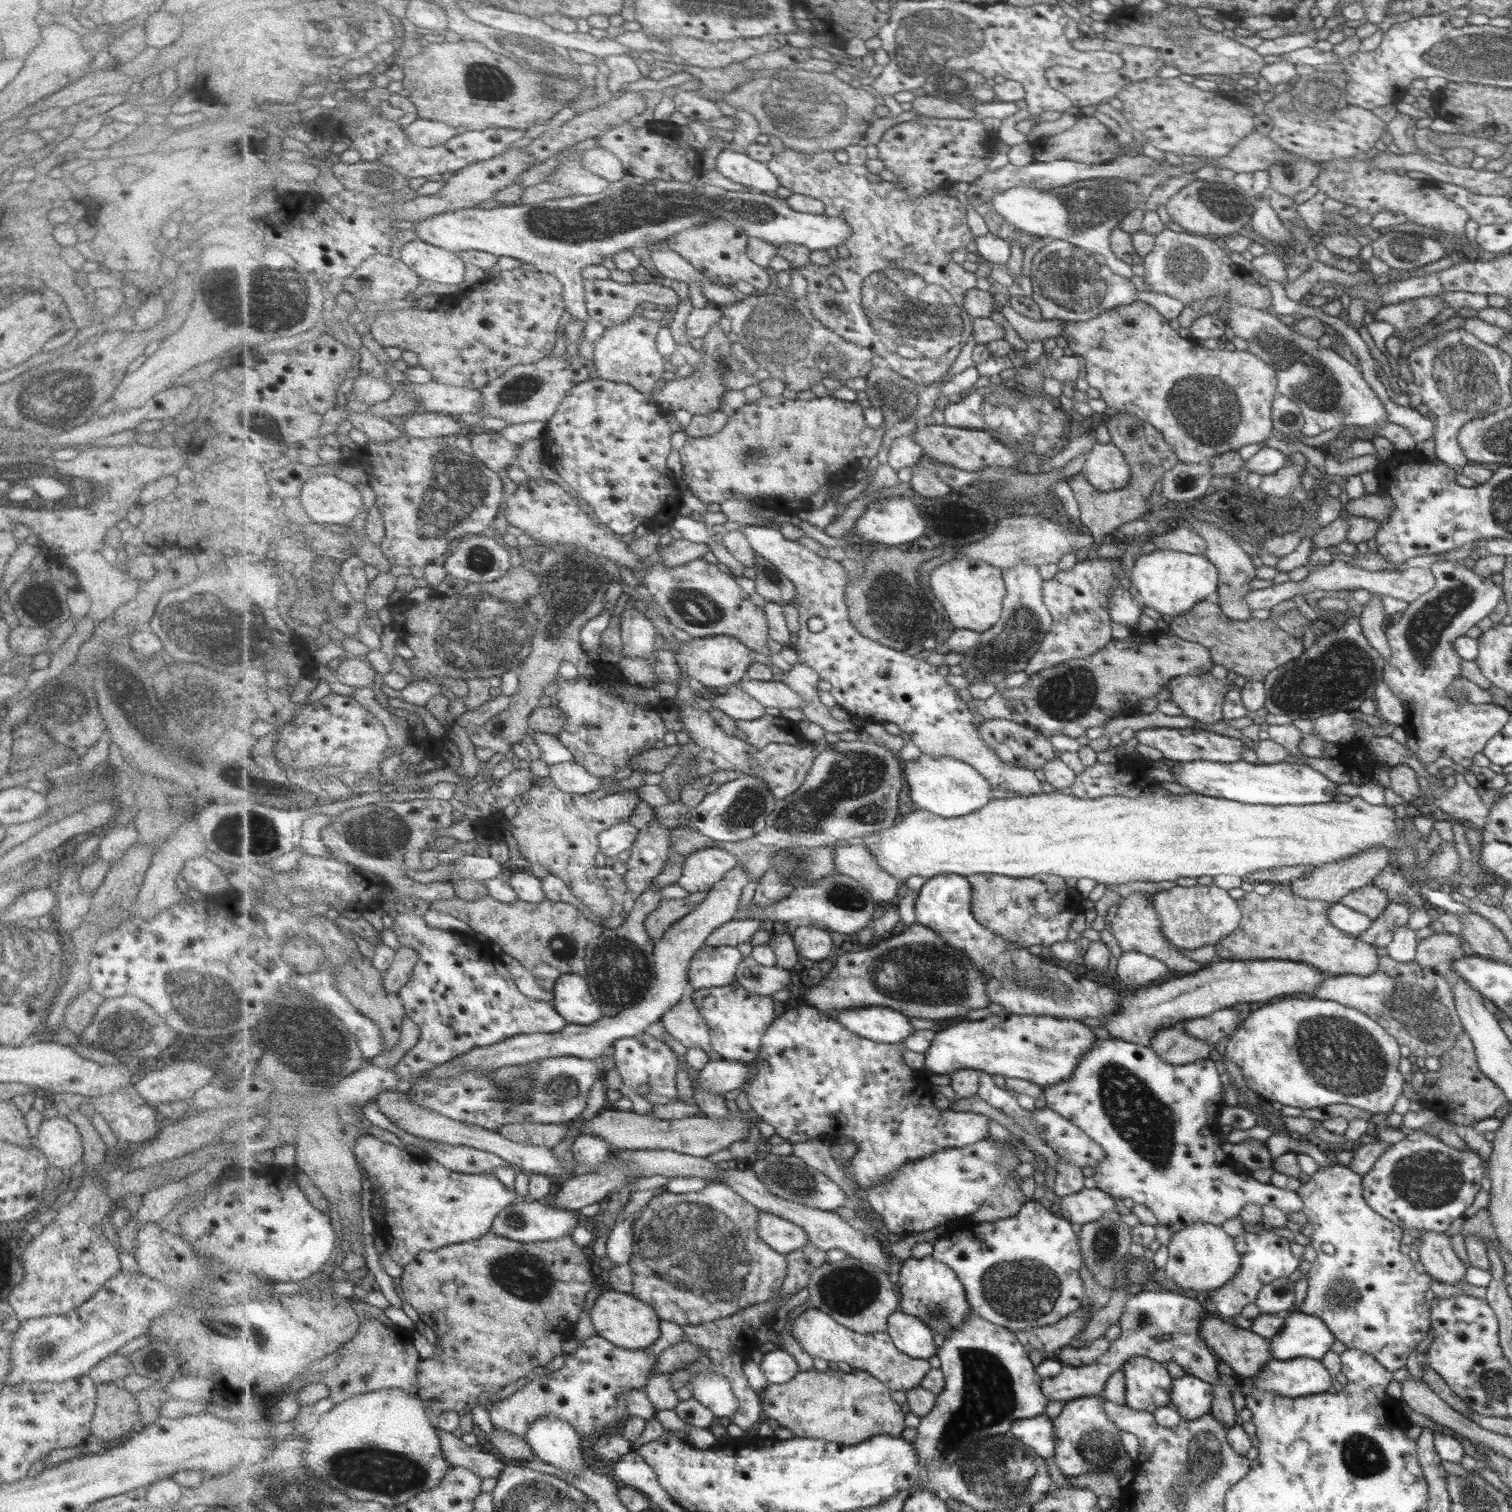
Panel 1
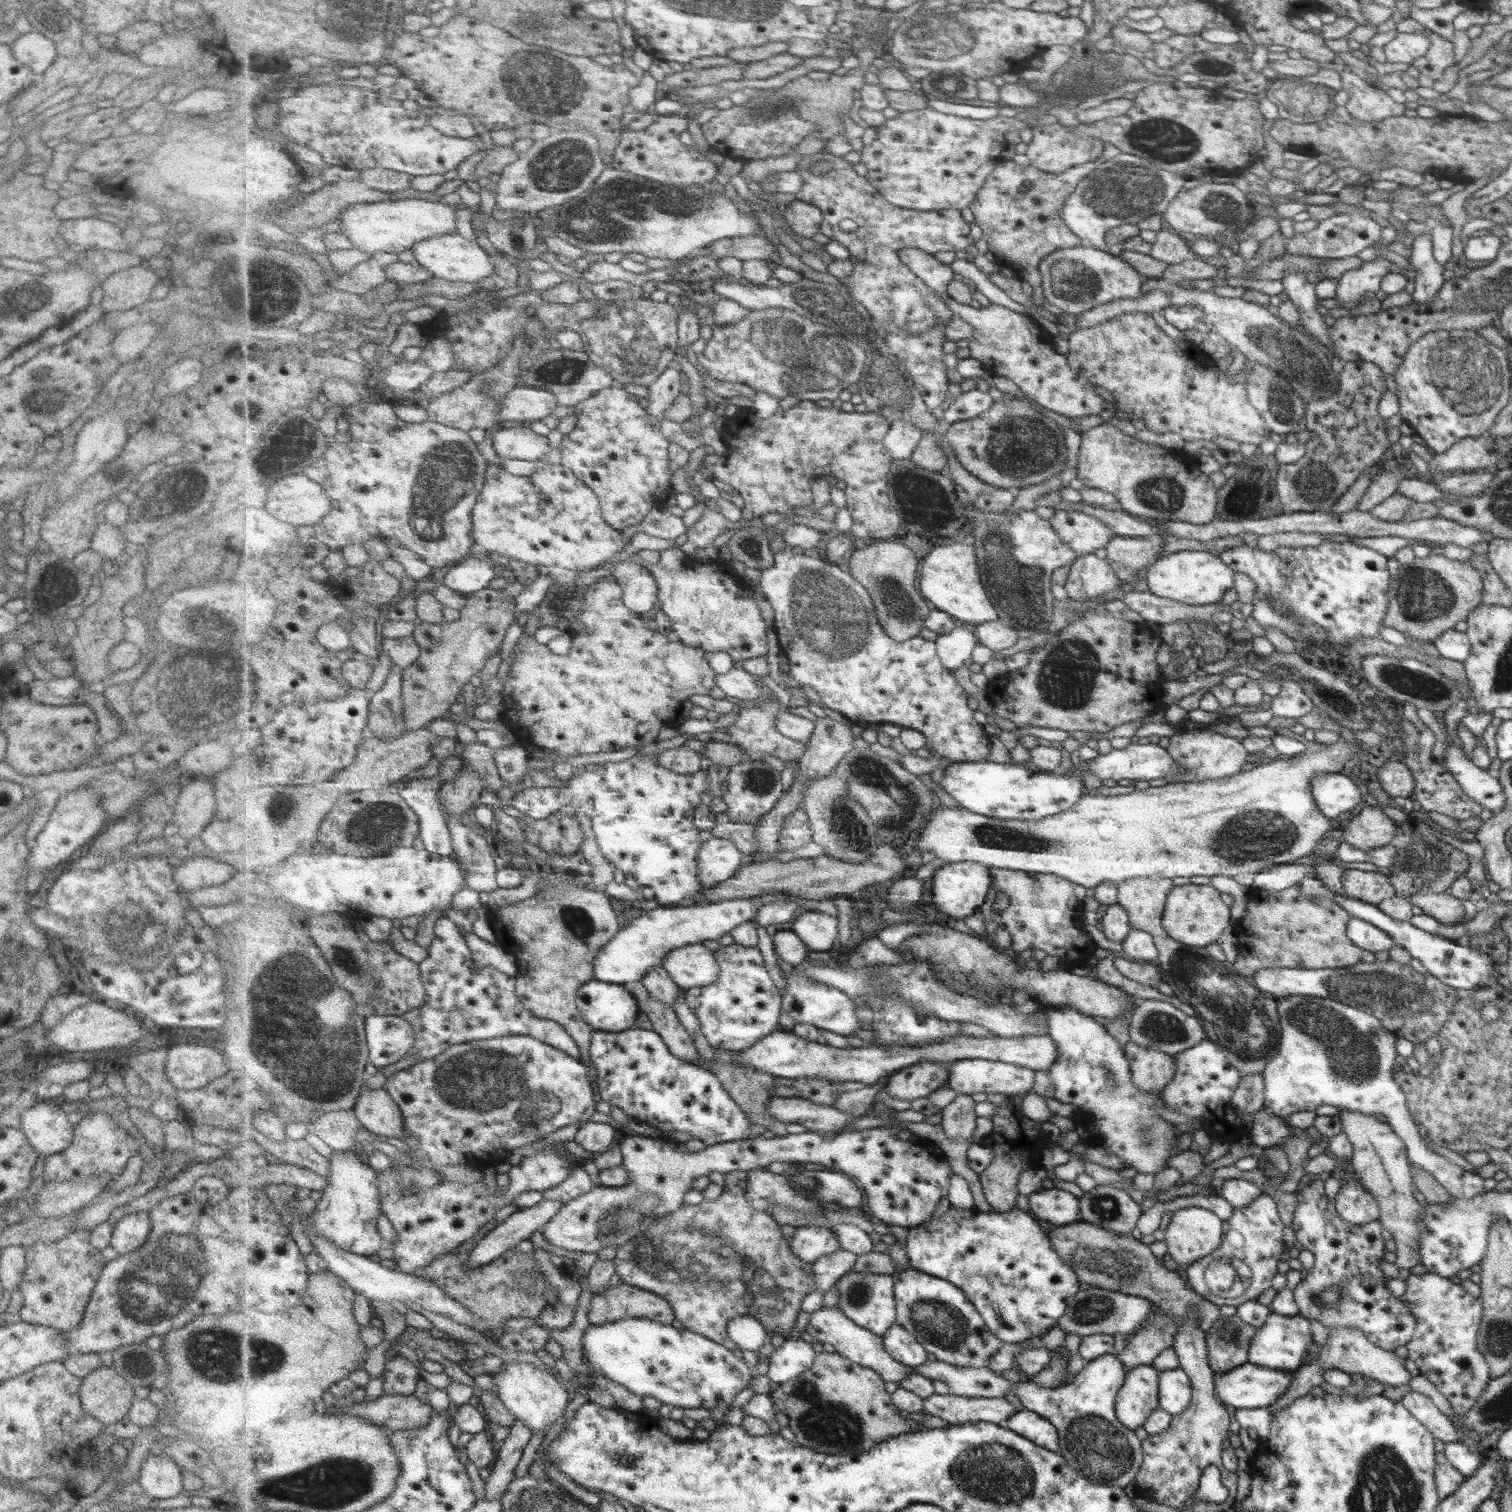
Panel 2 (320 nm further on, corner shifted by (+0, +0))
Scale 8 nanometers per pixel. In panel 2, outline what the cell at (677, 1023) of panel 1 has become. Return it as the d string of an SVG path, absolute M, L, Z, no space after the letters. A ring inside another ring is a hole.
M664 965L655 966L654 970L650 970L650 974L646 974L642 983L654 998L658 998L660 1002L666 1002L668 1006L674 1008L674 1012L677 1012L676 1006L678 1006L682 988L673 980Z

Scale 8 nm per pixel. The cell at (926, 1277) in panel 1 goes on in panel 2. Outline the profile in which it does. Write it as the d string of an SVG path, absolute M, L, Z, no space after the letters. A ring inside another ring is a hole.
M916 1268L903 1274L896 1285L899 1319L940 1361L962 1367L984 1368L998 1354L1001 1338L987 1325L981 1311L962 1287Z

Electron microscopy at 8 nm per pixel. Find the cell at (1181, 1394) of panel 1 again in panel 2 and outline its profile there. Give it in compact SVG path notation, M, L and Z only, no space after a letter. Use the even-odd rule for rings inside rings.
M1180 1367L1159 1374L1160 1407L1173 1417L1184 1412L1192 1400L1192 1383Z

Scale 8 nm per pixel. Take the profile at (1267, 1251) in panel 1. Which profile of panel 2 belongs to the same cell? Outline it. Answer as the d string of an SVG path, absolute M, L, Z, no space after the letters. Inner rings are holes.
M1260 1193L1259 1197L1256 1197L1250 1205L1233 1210L1232 1216L1226 1221L1224 1238L1217 1250L1212 1252L1209 1257L1202 1258L1201 1261L1185 1268L1186 1278L1189 1282L1188 1286L1197 1291L1202 1298L1216 1303L1219 1307L1223 1303L1240 1306L1243 1302L1257 1299L1260 1294L1271 1287L1272 1278L1278 1274L1278 1262L1282 1258L1282 1252L1284 1252L1284 1242L1282 1242L1284 1234L1282 1234L1282 1230L1284 1230L1284 1224L1278 1216L1276 1202L1270 1196L1266 1196L1265 1193ZM1224 1256L1244 1262L1251 1270L1252 1277L1250 1286L1244 1291L1244 1294L1223 1301L1220 1296L1214 1296L1209 1292L1209 1288L1205 1283L1205 1271L1213 1259Z

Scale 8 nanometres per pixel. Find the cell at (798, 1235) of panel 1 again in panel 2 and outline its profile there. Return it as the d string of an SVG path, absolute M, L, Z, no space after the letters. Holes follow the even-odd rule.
M808 1225L799 1227L798 1234L790 1242L790 1246L805 1262L816 1264L822 1257L842 1250L843 1242L841 1236L830 1227Z

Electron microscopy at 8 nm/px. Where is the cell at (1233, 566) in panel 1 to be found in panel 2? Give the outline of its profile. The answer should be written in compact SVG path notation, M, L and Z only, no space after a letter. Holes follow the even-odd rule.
M1108 422L1084 431L1081 438L1077 479L1084 487L1112 494L1125 513L1154 519L1155 526L1170 526L1178 521L1208 525L1214 520L1218 504L1216 488L1213 480L1200 471L1199 461L1195 457L1126 436Z

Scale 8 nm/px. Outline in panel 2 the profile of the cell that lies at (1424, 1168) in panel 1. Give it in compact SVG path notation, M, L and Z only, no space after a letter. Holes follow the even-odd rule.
M1357 1177L1350 1178L1340 1187L1334 1205L1340 1218L1352 1226L1364 1226L1380 1216L1377 1199Z

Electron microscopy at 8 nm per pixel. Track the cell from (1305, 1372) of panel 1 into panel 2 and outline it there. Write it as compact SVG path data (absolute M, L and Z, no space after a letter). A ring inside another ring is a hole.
M1246 1362L1228 1372L1218 1374L1216 1395L1233 1410L1267 1408L1268 1405L1272 1405L1277 1398L1282 1397L1287 1392L1294 1377L1294 1371L1270 1370L1270 1367L1256 1366L1252 1362Z

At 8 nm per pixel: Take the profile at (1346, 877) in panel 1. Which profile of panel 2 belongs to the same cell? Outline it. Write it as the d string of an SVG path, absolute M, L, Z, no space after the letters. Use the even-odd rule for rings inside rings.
M1380 805L1365 806L1356 816L1348 818L1339 836L1342 841L1368 852L1388 845L1396 832L1396 822L1386 815Z

